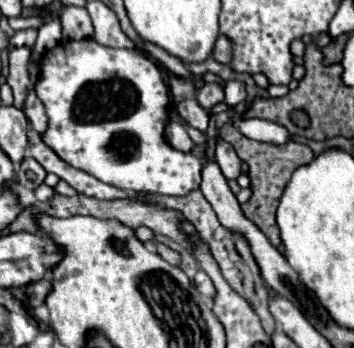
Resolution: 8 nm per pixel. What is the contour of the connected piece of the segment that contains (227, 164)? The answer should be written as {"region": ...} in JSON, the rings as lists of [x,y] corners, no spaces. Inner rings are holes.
{"region":[[[217,136],[217,146],[215,146],[215,160],[217,160],[217,164],[219,164],[219,168],[221,168],[225,178],[233,178],[235,180],[241,174],[239,156],[235,154],[233,146],[227,144],[225,140],[221,140],[219,136]]]}

